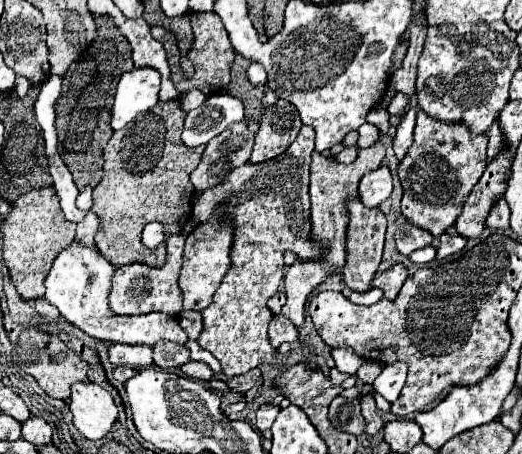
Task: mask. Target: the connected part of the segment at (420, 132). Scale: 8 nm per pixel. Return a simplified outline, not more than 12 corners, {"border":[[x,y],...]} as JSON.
{"border":[[419,110],[401,214],[441,236],[487,166],[487,138]]}

